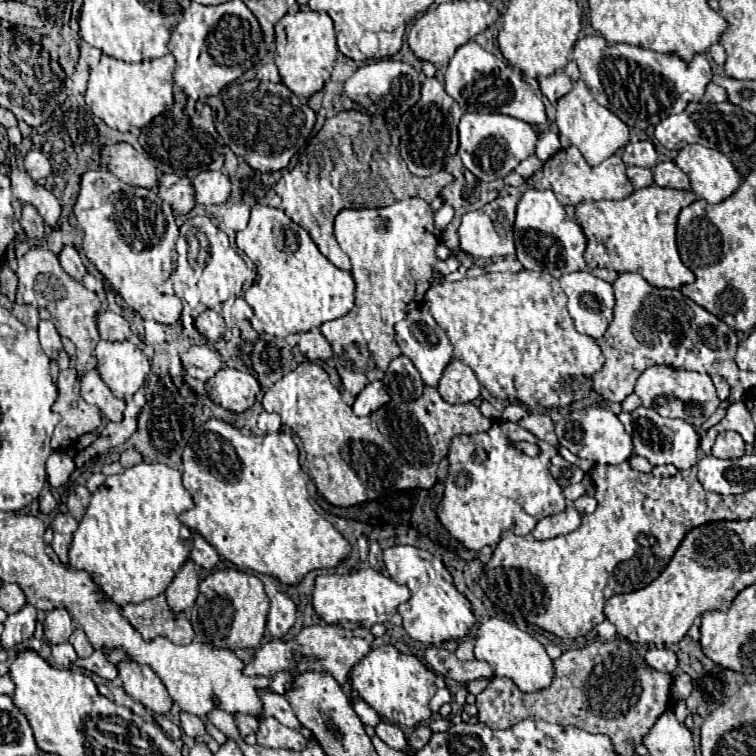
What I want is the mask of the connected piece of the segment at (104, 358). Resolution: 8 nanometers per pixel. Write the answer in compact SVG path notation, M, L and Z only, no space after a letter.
M100 341L96 359L102 381L120 399L134 395L146 383L150 373L148 357L130 341Z

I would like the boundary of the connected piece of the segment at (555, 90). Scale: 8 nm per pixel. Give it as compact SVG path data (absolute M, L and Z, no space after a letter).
M556 71L554 75L540 77L538 81L540 81L542 93L548 97L548 101L552 105L556 105L556 101L572 89L572 81L570 81L570 77L564 71Z

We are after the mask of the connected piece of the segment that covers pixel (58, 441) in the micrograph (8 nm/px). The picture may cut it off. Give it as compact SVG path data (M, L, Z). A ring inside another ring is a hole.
M64 369L58 377L58 401L52 405L60 413L60 423L56 425L51 437L54 451L66 451L74 442L84 435L92 433L102 423L102 413L96 405L88 405L80 395L80 381L76 369Z

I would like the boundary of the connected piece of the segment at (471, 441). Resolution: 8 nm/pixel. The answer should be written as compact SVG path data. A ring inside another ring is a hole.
M496 421L486 433L454 437L448 451L450 469L440 503L440 523L454 539L472 551L480 551L486 545L496 547L502 531L514 531L516 535L532 533L542 517L556 515L566 507L564 493L548 471L548 463L556 453L556 447L508 421ZM514 439L536 443L540 455L528 457L516 451L510 445Z

